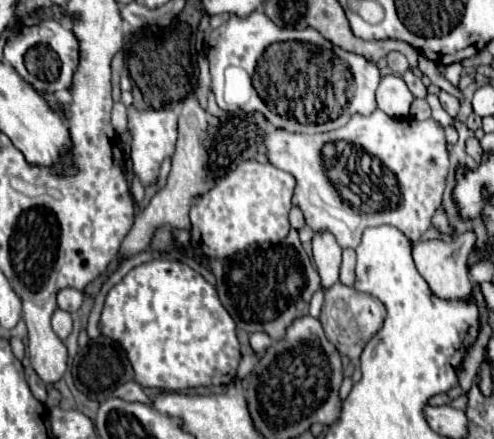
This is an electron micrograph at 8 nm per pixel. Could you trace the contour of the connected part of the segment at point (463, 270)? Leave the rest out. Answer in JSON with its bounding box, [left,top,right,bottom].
[413,231,475,301]

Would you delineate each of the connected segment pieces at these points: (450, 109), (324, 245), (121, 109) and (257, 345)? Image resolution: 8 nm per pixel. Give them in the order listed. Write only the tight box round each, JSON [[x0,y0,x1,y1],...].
[[439,91,459,117],[313,231,341,287],[111,101,127,135],[251,333,271,353]]

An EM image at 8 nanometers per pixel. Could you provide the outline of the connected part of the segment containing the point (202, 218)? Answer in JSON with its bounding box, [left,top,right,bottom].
[191,159,295,257]

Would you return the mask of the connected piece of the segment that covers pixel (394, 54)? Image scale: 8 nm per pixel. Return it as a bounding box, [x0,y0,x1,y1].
[387,51,409,75]

